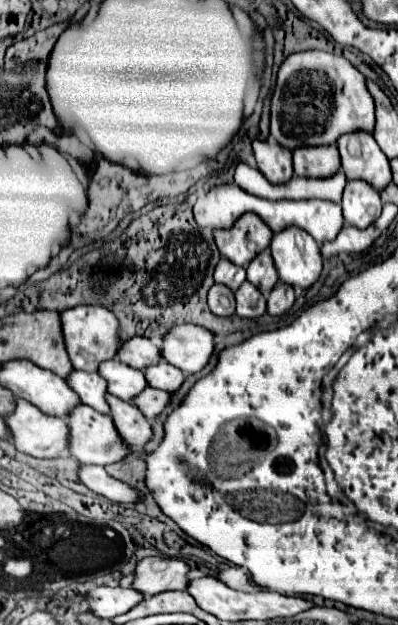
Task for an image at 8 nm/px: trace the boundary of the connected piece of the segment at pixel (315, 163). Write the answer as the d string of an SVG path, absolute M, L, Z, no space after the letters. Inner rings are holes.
M335 145L295 149L293 167L299 177L329 177L341 167L339 151Z

